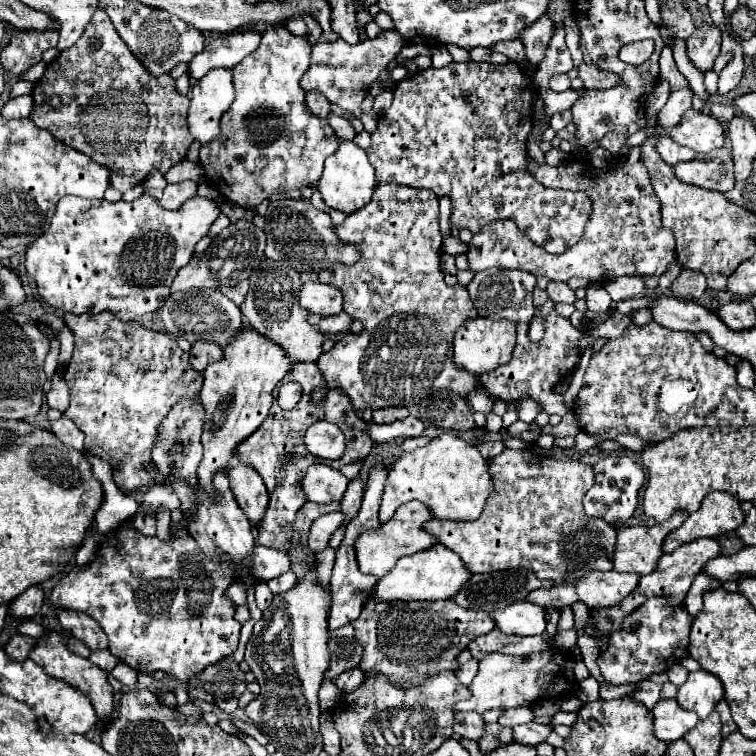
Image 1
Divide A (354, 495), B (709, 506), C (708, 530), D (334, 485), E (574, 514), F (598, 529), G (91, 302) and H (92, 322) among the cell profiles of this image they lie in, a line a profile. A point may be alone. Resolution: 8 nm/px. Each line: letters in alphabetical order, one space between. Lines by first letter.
A
B C
D
E F
G
H

